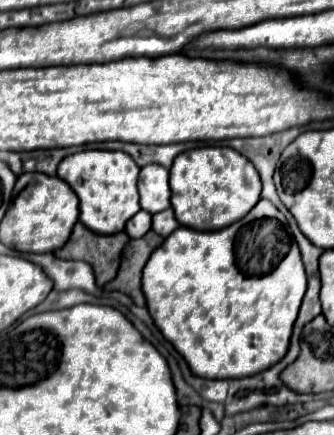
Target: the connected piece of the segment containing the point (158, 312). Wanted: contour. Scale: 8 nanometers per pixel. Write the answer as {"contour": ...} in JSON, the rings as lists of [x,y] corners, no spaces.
{"contour":[[[262,198],[242,220],[228,228],[216,232],[198,232],[184,226],[176,228],[176,232],[172,232],[172,236],[168,236],[146,262],[142,272],[142,292],[148,312],[162,336],[188,362],[194,376],[208,380],[246,378],[274,366],[284,358],[290,344],[292,326],[306,292],[306,272],[300,250],[296,244],[290,248],[284,228],[284,214],[278,212],[270,200]]]}

